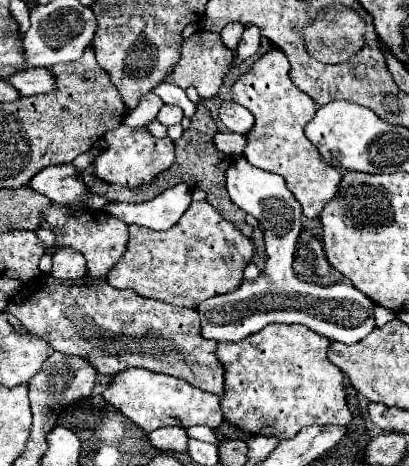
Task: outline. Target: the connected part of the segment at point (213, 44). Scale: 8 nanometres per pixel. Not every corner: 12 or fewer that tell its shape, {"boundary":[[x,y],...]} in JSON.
{"boundary":[[196,31],[168,83],[212,99],[234,55],[218,33]]}

